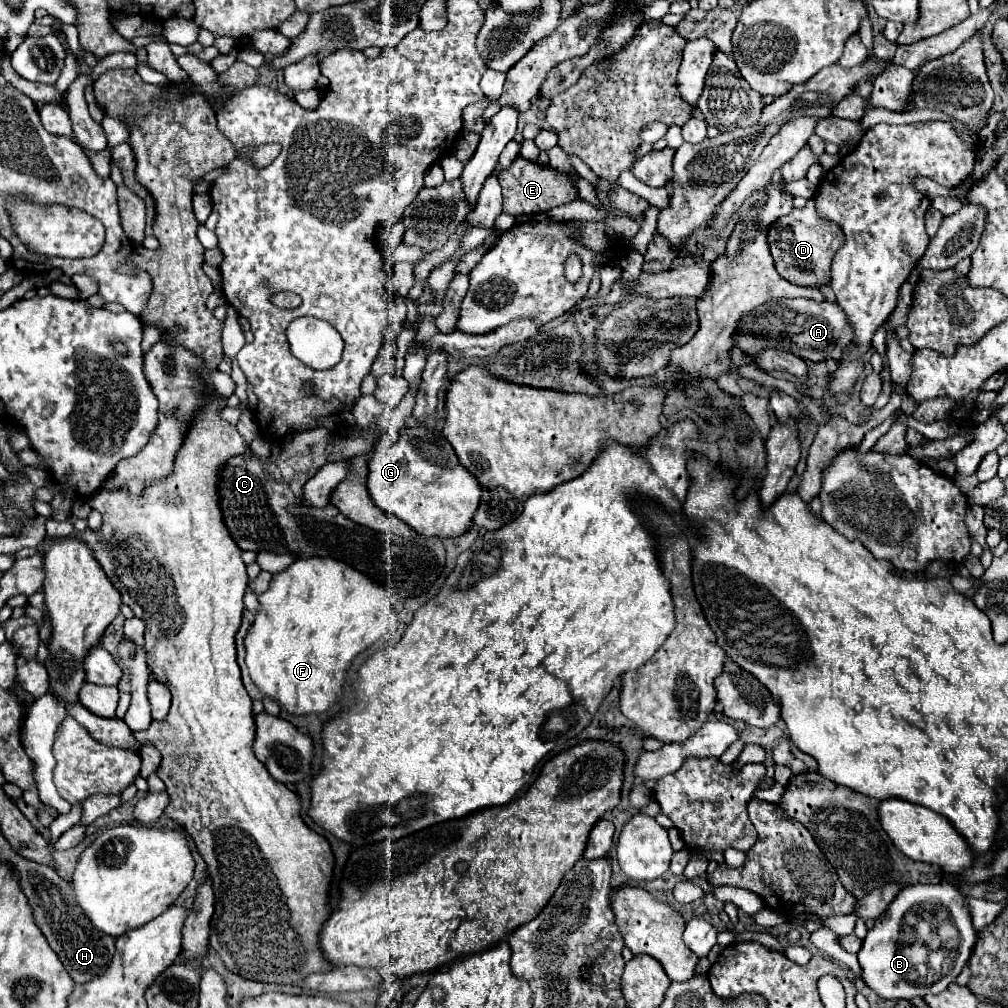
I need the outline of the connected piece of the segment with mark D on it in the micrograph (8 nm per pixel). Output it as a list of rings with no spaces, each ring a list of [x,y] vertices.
[[[814,199],[804,209],[794,209],[790,215],[780,217],[770,227],[770,251],[780,277],[802,287],[824,287],[830,283],[830,263],[838,249],[844,245],[844,233],[838,225],[822,221],[814,209]]]

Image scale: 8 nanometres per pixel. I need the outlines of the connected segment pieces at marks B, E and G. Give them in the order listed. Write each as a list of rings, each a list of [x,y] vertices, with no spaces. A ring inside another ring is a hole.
[[[918,883],[904,887],[890,903],[890,907],[874,921],[874,927],[862,941],[862,949],[858,953],[862,965],[862,979],[884,999],[906,999],[904,995],[924,997],[928,993],[942,993],[968,963],[974,941],[976,929],[972,925],[968,901],[960,893],[960,889],[950,883]],[[920,925],[928,925],[930,937],[938,937],[938,949],[942,949],[940,939],[944,939],[946,935],[950,937],[950,949],[942,951],[944,961],[936,969],[928,965],[926,955],[930,947],[922,941]]]
[[[517,158],[506,171],[498,171],[500,185],[506,199],[506,213],[508,215],[532,215],[540,211],[550,211],[552,207],[570,203],[580,199],[578,191],[570,183],[570,179],[554,169],[540,167],[537,163]]]
[[[404,427],[396,443],[386,447],[382,441],[374,447],[368,461],[368,493],[372,501],[386,513],[404,521],[422,537],[458,537],[470,527],[470,517],[474,517],[480,501],[478,481],[460,465],[450,443],[426,427]]]

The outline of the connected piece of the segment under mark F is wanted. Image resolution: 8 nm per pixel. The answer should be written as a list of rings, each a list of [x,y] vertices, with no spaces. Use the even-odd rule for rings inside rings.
[[[314,555],[308,559],[296,559],[284,571],[274,573],[270,587],[258,595],[258,611],[244,637],[250,677],[262,689],[262,693],[266,693],[278,705],[284,705],[290,715],[324,713],[338,701],[336,695],[342,691],[342,681],[350,661],[370,645],[384,641],[392,629],[390,621],[394,621],[394,627],[398,627],[396,611],[390,605],[390,593],[362,571],[332,557]]]

